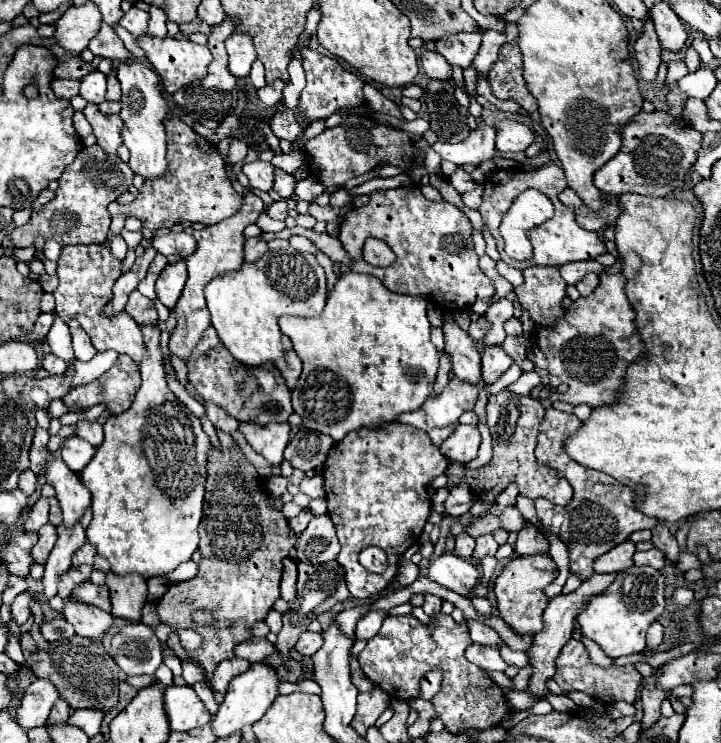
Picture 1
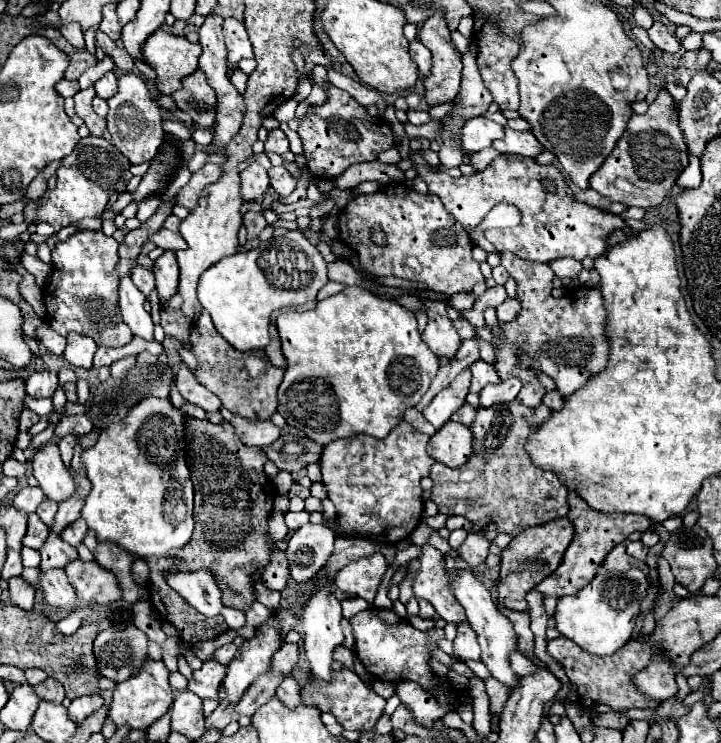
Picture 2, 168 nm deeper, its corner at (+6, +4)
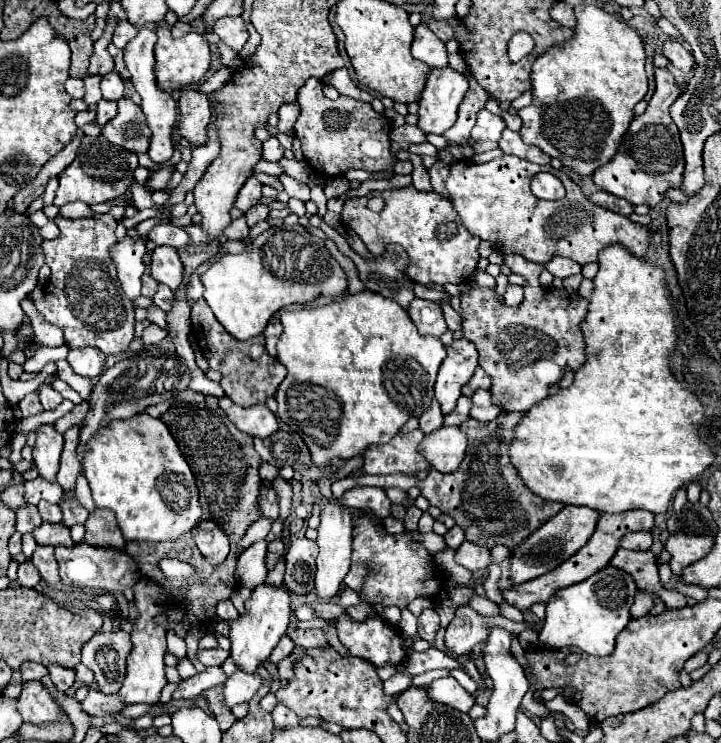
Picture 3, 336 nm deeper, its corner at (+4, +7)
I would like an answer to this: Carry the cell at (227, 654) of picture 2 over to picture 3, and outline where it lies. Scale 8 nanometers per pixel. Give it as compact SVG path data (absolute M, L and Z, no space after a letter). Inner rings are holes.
M213 648L213 650L197 650L197 660L201 660L205 666L221 666L227 660L229 652L221 650L221 648Z

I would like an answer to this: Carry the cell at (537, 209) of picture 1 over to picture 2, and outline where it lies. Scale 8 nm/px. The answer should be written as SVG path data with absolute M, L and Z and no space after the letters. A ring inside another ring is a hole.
M513 253L501 255L501 265L513 275L517 283L517 299L521 303L521 313L513 323L501 325L505 341L495 339L497 361L495 369L501 379L521 377L525 391L527 387L539 387L535 371L547 373L561 395L573 395L579 391L593 375L601 373L609 361L609 337L607 337L607 311L603 303L603 293L599 287L577 287L569 295L555 298L553 291L553 271L545 263L523 261Z

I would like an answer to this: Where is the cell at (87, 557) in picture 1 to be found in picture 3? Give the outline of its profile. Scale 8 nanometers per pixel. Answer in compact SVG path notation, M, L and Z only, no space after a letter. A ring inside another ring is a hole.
M63 500L61 504L61 510L63 510L63 524L65 526L73 526L73 524L83 524L89 516L87 508L81 506L79 500Z

